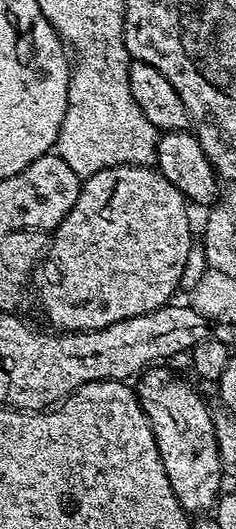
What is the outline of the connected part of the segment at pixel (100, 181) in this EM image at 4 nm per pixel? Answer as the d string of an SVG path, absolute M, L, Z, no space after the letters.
M151 165L115 166L83 179L78 192L78 200L74 200L74 208L70 208L70 212L66 212L66 216L56 227L50 238L47 255L34 271L34 286L36 282L41 296L44 297L40 306L44 309L45 316L48 317L50 324L48 326L60 332L98 330L106 328L108 325L117 324L119 321L128 320L131 317L154 312L160 306L171 303L174 298L172 293L181 289L182 272L186 268L186 260L190 256L190 252L194 249L192 222L188 219L188 209L190 206L184 194L178 192L178 188L174 188L174 184L170 184L170 180L166 180L166 176L162 176L160 171Z

